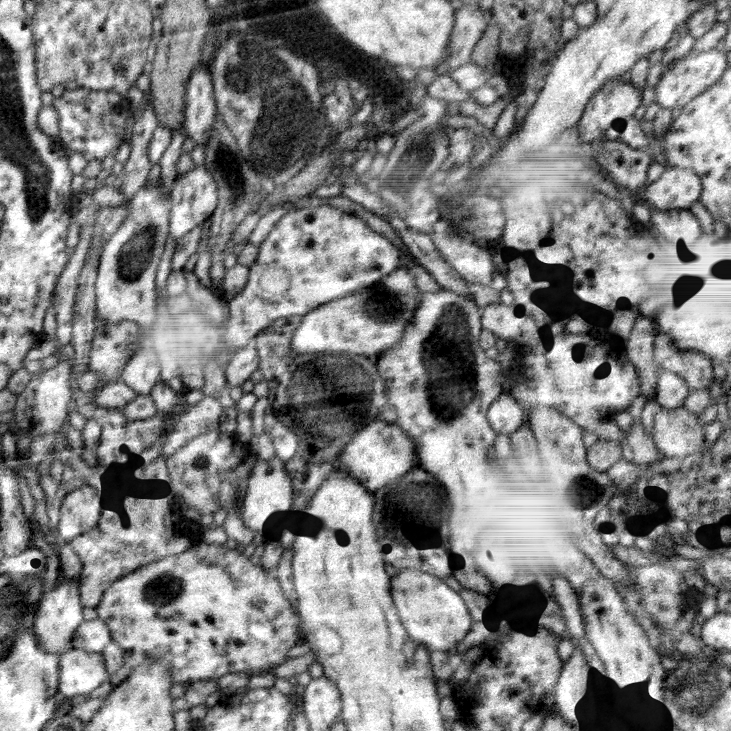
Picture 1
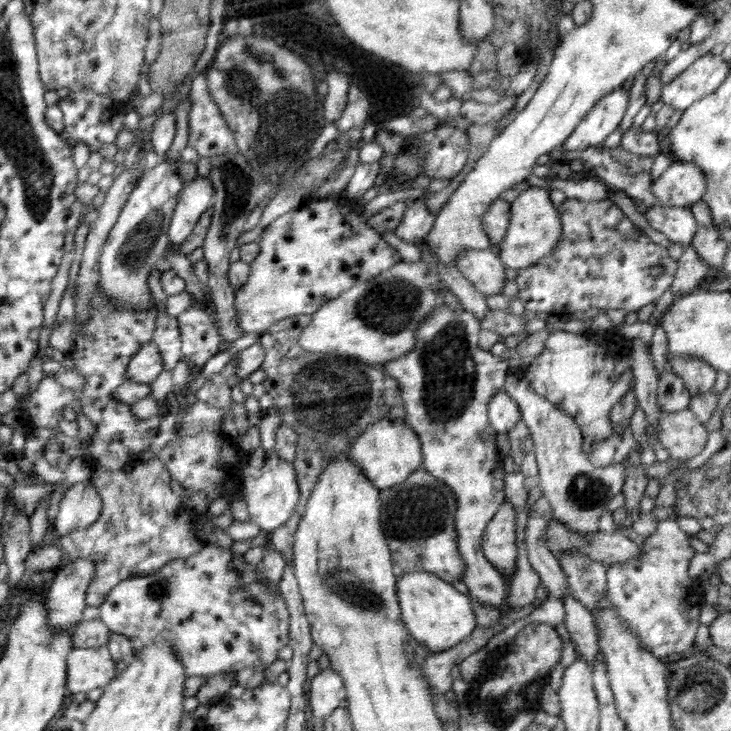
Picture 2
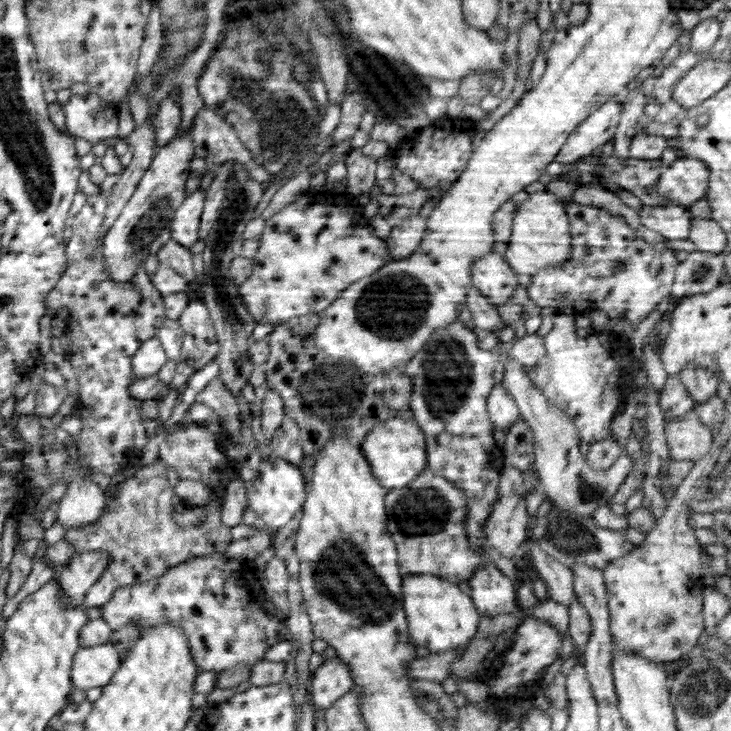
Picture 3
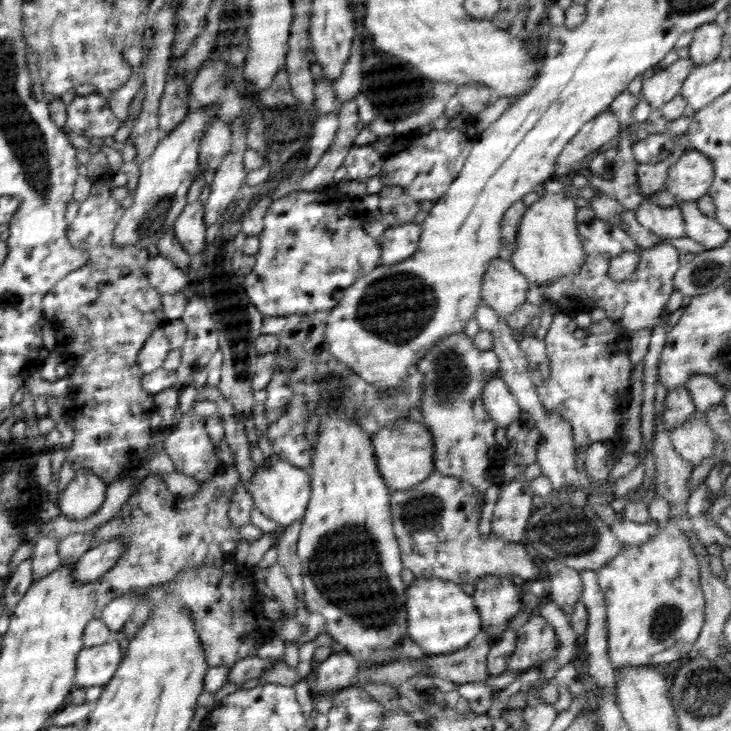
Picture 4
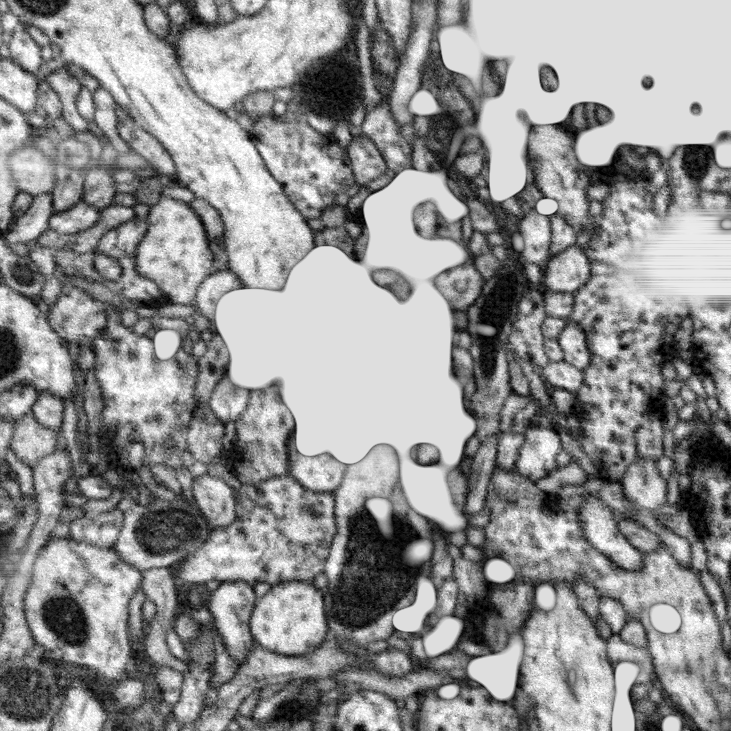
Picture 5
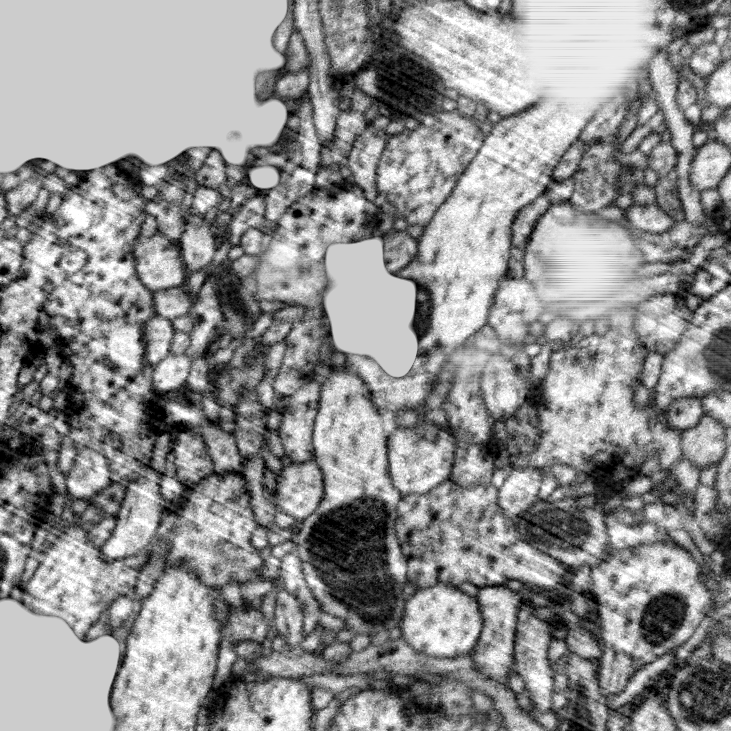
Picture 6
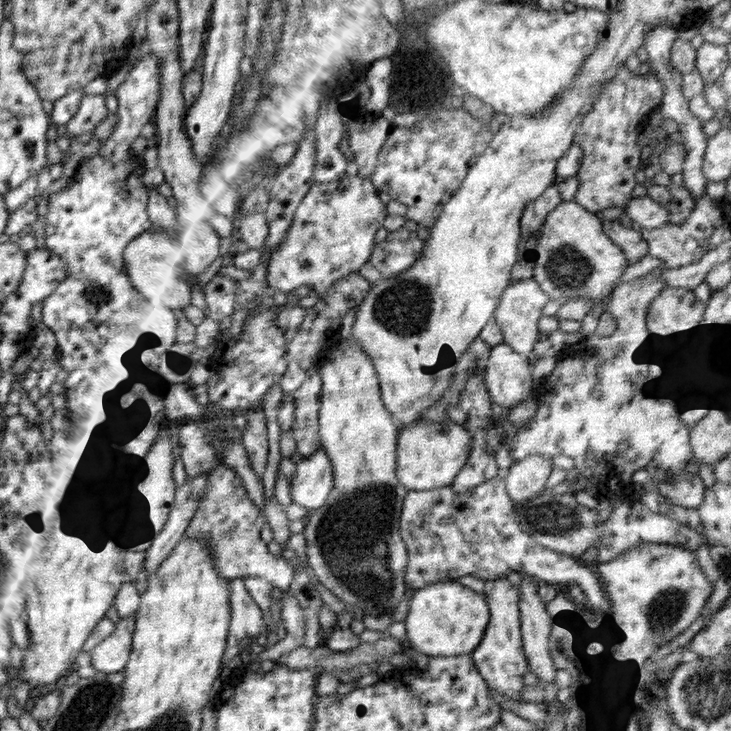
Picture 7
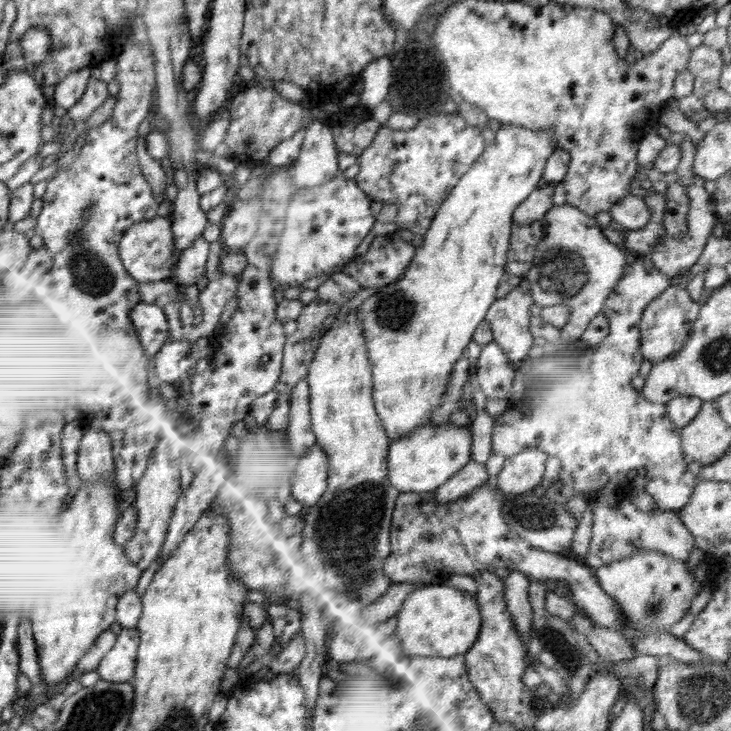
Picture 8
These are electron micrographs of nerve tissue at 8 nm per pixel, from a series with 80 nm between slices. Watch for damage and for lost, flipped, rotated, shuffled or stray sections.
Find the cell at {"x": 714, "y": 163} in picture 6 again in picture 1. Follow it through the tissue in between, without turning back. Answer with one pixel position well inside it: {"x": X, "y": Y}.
{"x": 678, "y": 188}

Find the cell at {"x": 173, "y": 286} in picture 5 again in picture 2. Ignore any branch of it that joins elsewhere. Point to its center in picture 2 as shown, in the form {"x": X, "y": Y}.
{"x": 535, "y": 228}

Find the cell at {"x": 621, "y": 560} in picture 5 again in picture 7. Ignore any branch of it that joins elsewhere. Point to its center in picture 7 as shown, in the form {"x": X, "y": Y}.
{"x": 152, "y": 494}

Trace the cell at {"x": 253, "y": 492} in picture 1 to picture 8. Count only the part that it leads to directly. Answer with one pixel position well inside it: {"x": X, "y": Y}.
{"x": 309, "y": 481}

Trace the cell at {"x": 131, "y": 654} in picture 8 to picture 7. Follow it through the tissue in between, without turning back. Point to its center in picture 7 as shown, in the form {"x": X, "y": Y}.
{"x": 113, "y": 654}

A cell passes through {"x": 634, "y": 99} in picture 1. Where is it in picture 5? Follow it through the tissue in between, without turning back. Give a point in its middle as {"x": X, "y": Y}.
{"x": 141, "y": 143}

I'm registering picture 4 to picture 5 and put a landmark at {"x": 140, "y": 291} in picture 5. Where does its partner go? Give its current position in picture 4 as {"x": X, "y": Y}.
{"x": 590, "y": 291}

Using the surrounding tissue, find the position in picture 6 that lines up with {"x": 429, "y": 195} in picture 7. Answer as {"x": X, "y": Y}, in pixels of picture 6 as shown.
{"x": 425, "y": 201}

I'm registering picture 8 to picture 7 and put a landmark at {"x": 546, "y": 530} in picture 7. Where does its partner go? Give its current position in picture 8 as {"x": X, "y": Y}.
{"x": 536, "y": 530}

